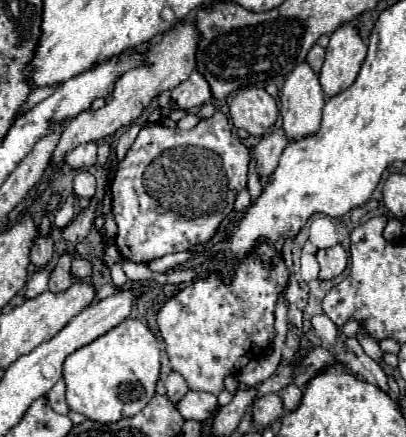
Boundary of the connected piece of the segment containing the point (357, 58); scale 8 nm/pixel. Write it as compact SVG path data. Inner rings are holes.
M352 24L340 26L326 48L324 66L320 72L320 86L328 98L346 90L358 76L366 58L366 44Z

